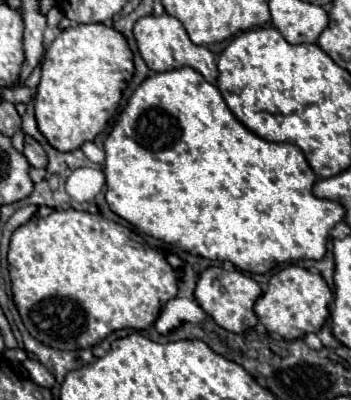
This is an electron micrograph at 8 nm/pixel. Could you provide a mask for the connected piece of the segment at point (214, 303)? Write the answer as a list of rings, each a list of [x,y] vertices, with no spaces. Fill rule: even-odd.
[[[220,266],[206,268],[200,274],[196,282],[196,290],[194,290],[194,298],[202,306],[202,310],[208,316],[212,316],[214,322],[228,332],[246,332],[256,326],[258,318],[254,314],[254,302],[260,294],[262,294],[260,286],[250,276],[239,270],[226,270]]]

